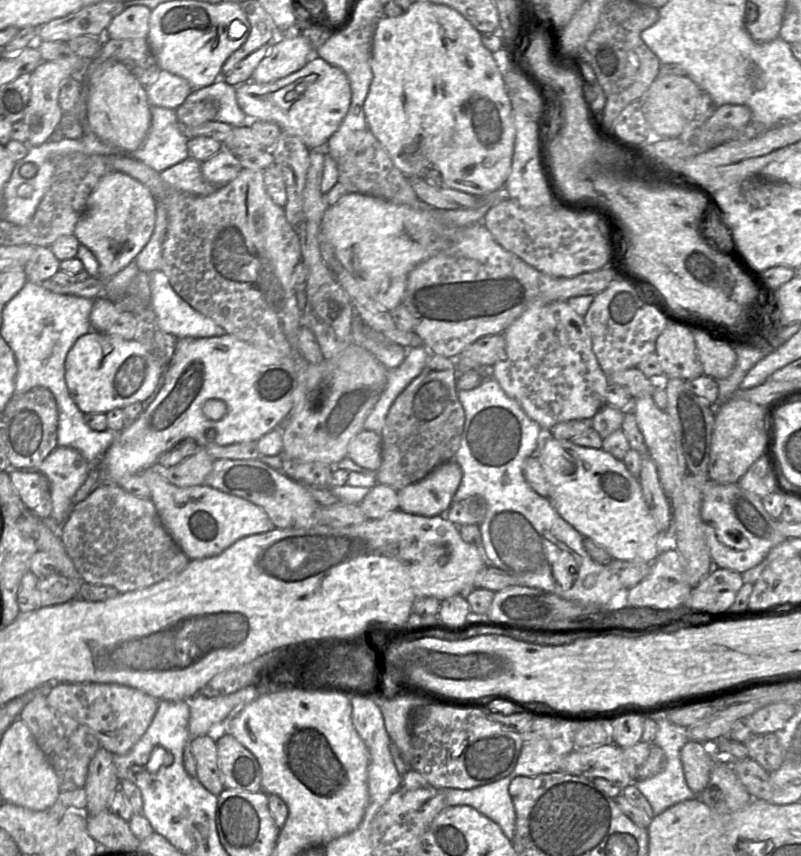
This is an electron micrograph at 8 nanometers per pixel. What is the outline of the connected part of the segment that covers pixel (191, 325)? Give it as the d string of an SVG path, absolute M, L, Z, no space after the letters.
M161 270L149 273L149 284L156 329L176 339L222 335L222 327L185 302Z

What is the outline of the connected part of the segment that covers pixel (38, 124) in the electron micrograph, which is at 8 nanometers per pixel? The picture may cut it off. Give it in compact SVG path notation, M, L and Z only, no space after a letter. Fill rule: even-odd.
M43 61L31 73L31 95L23 117L28 129L29 146L50 140L64 115L58 102L63 82L72 75L67 67Z

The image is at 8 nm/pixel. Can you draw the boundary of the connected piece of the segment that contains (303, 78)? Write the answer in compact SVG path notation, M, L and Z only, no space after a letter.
M317 52L303 68L282 79L266 84L248 81L236 87L238 106L251 120L275 123L282 131L302 140L309 149L325 149L328 139L347 114L351 96L350 82L345 72L323 60Z

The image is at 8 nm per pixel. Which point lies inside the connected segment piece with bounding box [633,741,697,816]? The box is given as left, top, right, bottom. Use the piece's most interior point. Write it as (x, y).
(669, 787)

